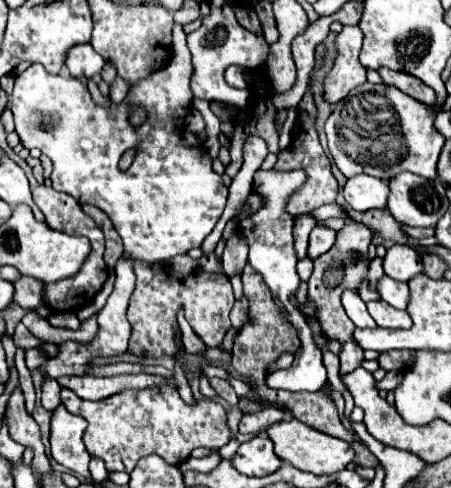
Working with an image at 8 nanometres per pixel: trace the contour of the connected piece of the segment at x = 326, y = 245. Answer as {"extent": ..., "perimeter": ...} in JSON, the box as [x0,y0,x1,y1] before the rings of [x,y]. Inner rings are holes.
{"extent":[307,226,335,260],"perimeter":[[[315,226],[309,234],[309,250],[307,250],[307,258],[315,260],[319,258],[321,254],[325,254],[331,246],[333,246],[333,240],[335,240],[335,232],[329,230],[329,228],[319,228]]]}

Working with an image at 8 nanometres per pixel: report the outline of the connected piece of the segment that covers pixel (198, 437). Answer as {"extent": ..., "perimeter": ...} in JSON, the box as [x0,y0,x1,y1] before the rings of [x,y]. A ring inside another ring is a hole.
{"extent":[61,388,231,472],"perimeter":[[[149,388],[141,392],[121,392],[101,402],[81,400],[69,390],[61,390],[63,406],[83,416],[89,426],[83,434],[83,442],[91,456],[101,458],[109,472],[133,472],[139,458],[157,454],[171,464],[179,464],[199,448],[219,450],[231,440],[227,426],[227,412],[213,400],[201,400],[189,408],[175,388]]]}

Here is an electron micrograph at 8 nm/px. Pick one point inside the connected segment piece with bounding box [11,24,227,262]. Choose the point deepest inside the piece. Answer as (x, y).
(169, 199)

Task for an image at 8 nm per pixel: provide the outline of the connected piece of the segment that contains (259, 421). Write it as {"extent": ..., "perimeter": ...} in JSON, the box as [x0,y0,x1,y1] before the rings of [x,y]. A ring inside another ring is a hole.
{"extent":[239,408,283,434],"perimeter":[[[263,408],[259,412],[251,412],[251,414],[243,414],[239,420],[239,432],[241,434],[249,434],[249,432],[265,432],[271,424],[281,422],[283,420],[283,412],[277,408]]]}

